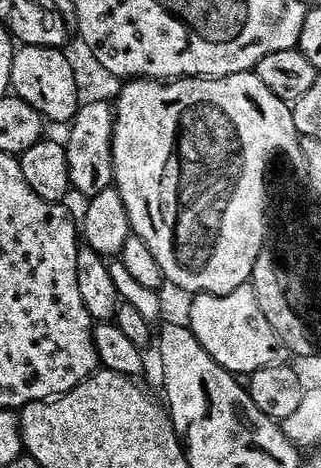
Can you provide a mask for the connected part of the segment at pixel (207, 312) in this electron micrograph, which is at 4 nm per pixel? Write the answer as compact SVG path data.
M250 285L238 287L224 295L199 293L192 299L195 300L187 311L185 322L197 341L201 341L205 353L209 353L209 357L213 357L213 361L217 361L217 365L226 371L247 377L254 371L288 362L288 351L258 308Z

